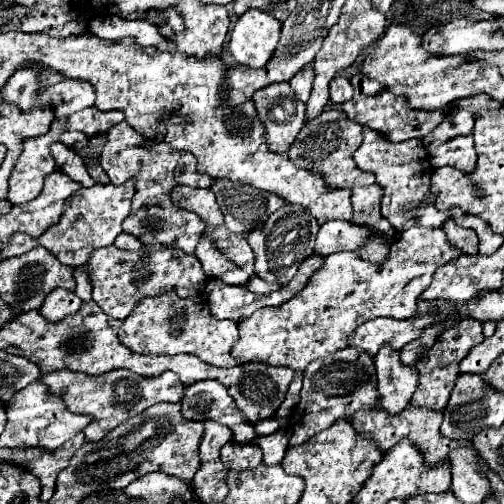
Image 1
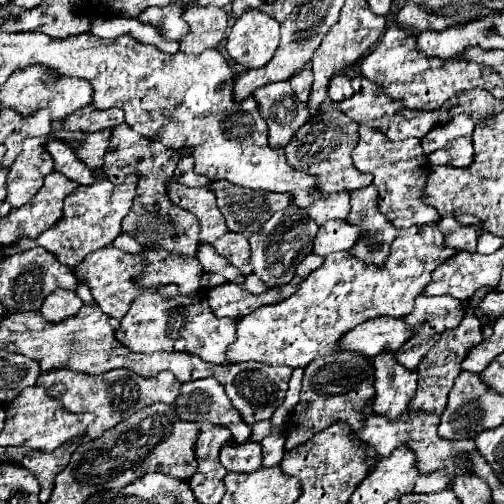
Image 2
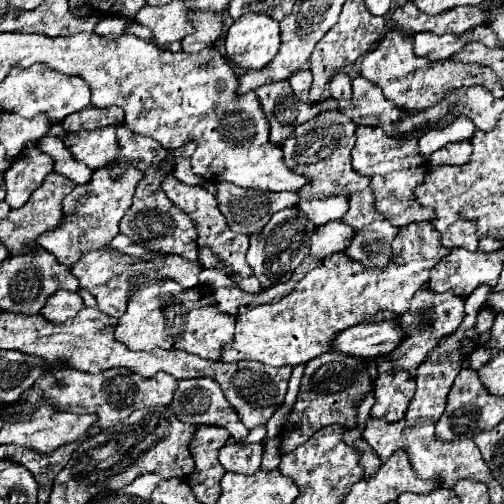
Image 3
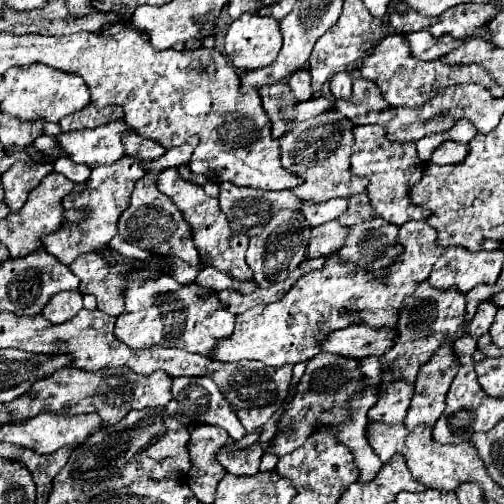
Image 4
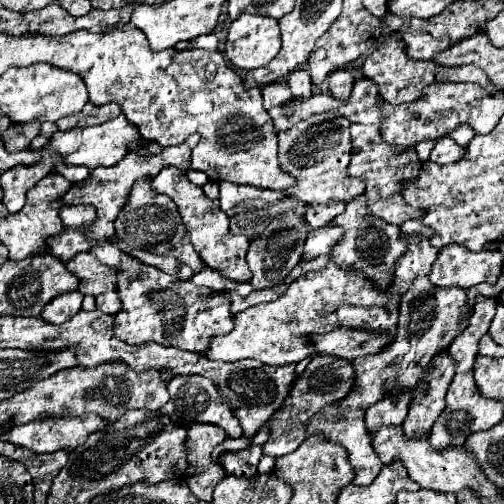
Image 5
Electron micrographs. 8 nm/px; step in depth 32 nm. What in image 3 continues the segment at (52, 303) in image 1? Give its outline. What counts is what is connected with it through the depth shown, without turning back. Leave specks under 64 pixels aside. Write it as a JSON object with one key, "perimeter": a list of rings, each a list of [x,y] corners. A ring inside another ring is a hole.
{"perimeter":[[[54,292],[46,300],[40,314],[44,314],[46,320],[50,320],[50,322],[60,324],[60,322],[76,316],[82,306],[84,306],[84,302],[78,292]]]}

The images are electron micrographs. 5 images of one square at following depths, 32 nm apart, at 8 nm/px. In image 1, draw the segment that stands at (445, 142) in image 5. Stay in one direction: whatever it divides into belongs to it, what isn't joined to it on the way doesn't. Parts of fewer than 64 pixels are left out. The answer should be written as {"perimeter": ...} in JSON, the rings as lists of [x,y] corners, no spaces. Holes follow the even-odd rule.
{"perimeter":[[[458,136],[454,140],[448,140],[446,144],[438,146],[436,152],[430,156],[430,162],[434,168],[452,166],[462,172],[472,172],[476,168],[476,150],[472,136]]]}

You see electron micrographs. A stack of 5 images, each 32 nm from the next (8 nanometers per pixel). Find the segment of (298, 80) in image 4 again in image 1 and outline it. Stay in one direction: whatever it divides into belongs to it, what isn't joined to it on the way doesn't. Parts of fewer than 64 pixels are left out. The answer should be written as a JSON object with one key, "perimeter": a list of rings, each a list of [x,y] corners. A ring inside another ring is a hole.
{"perimeter":[[[308,66],[304,70],[300,70],[292,80],[290,80],[290,86],[292,90],[296,92],[296,96],[306,102],[310,98],[310,92],[312,92],[312,82],[314,82],[314,70]]]}

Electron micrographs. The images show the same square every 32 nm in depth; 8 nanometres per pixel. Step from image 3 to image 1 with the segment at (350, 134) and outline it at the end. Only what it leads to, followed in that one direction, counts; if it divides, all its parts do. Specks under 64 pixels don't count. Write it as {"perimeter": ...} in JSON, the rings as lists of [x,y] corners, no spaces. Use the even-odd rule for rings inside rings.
{"perimeter":[[[332,108],[332,110],[324,110],[318,116],[318,120],[312,120],[302,128],[296,142],[288,150],[288,158],[296,166],[308,168],[312,172],[322,172],[324,180],[330,188],[352,190],[356,186],[366,186],[366,184],[376,182],[376,176],[372,176],[372,172],[364,172],[364,170],[356,168],[356,164],[352,160],[352,154],[360,146],[360,140],[362,140],[362,126],[356,124],[354,120],[350,120],[348,116],[344,116],[344,112],[340,108]]]}

